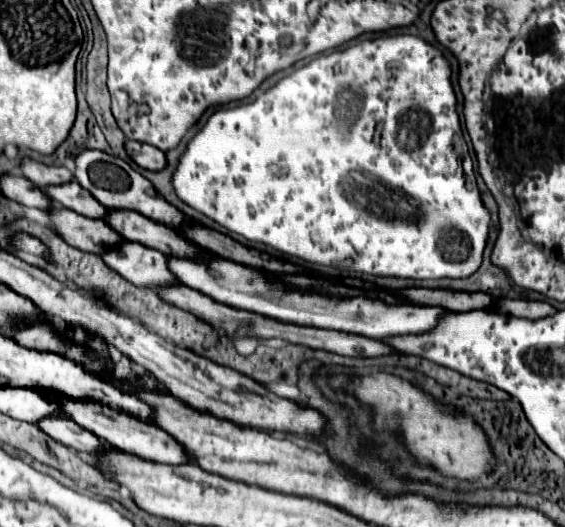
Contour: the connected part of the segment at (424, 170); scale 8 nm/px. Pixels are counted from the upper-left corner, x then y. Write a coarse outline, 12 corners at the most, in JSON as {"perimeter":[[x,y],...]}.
{"perimeter":[[411,33],[215,111],[175,195],[253,243],[467,279],[491,215]]}

